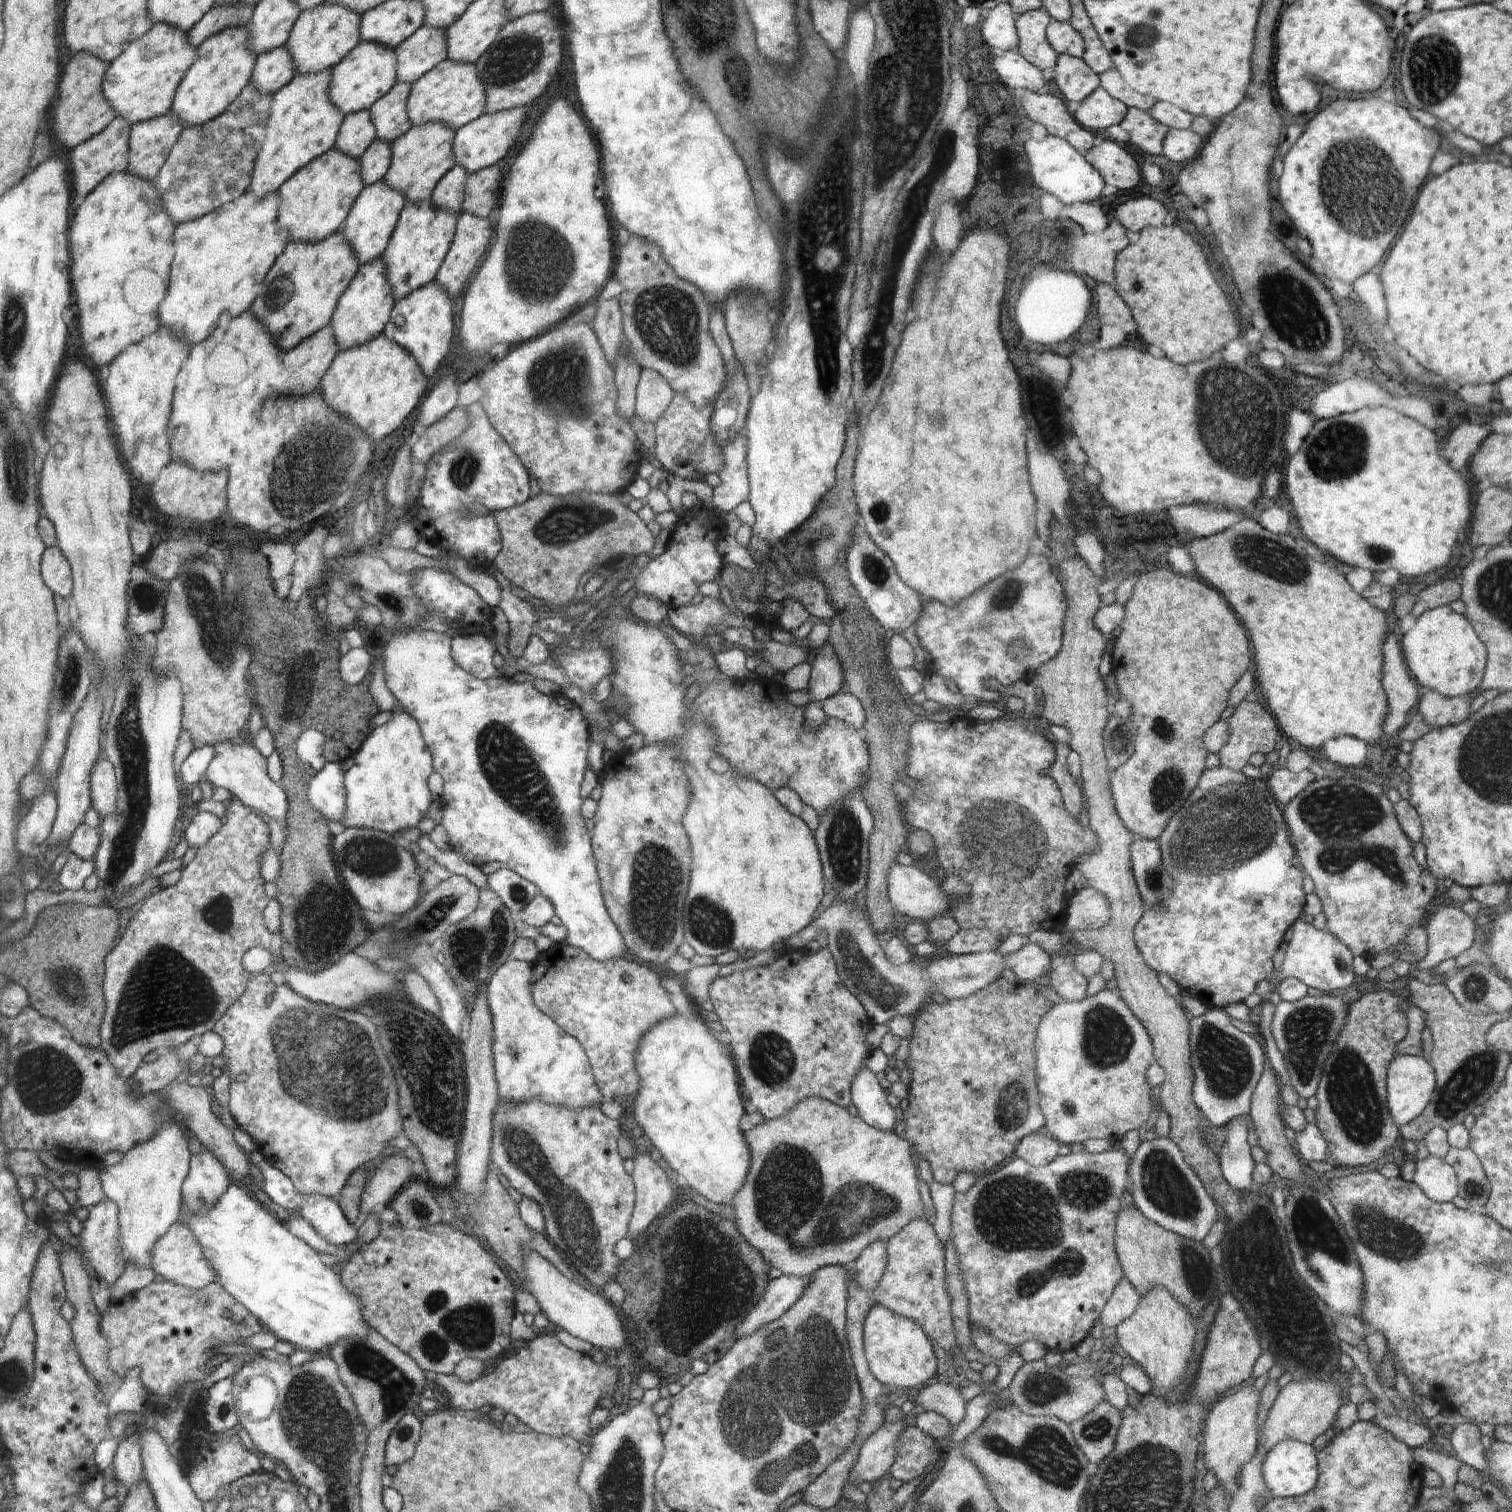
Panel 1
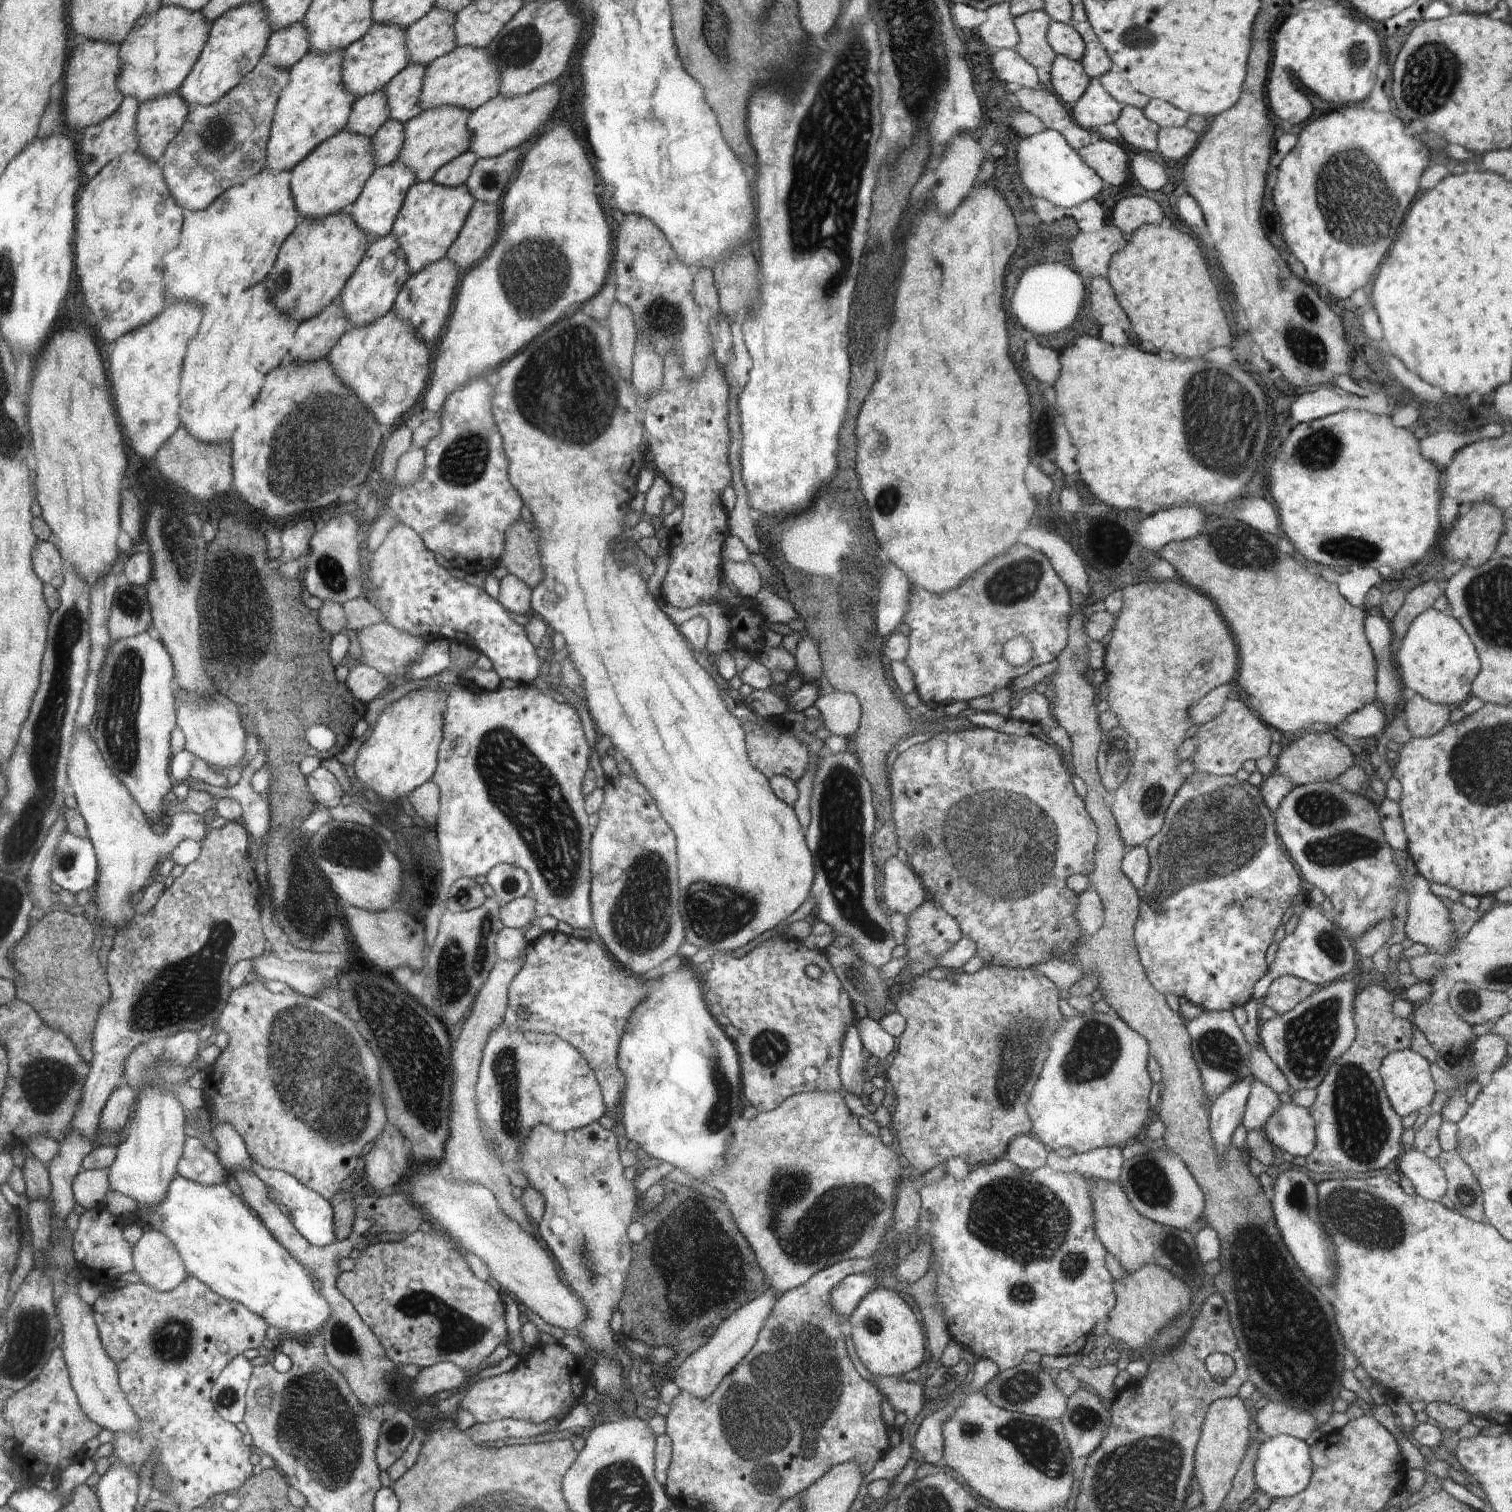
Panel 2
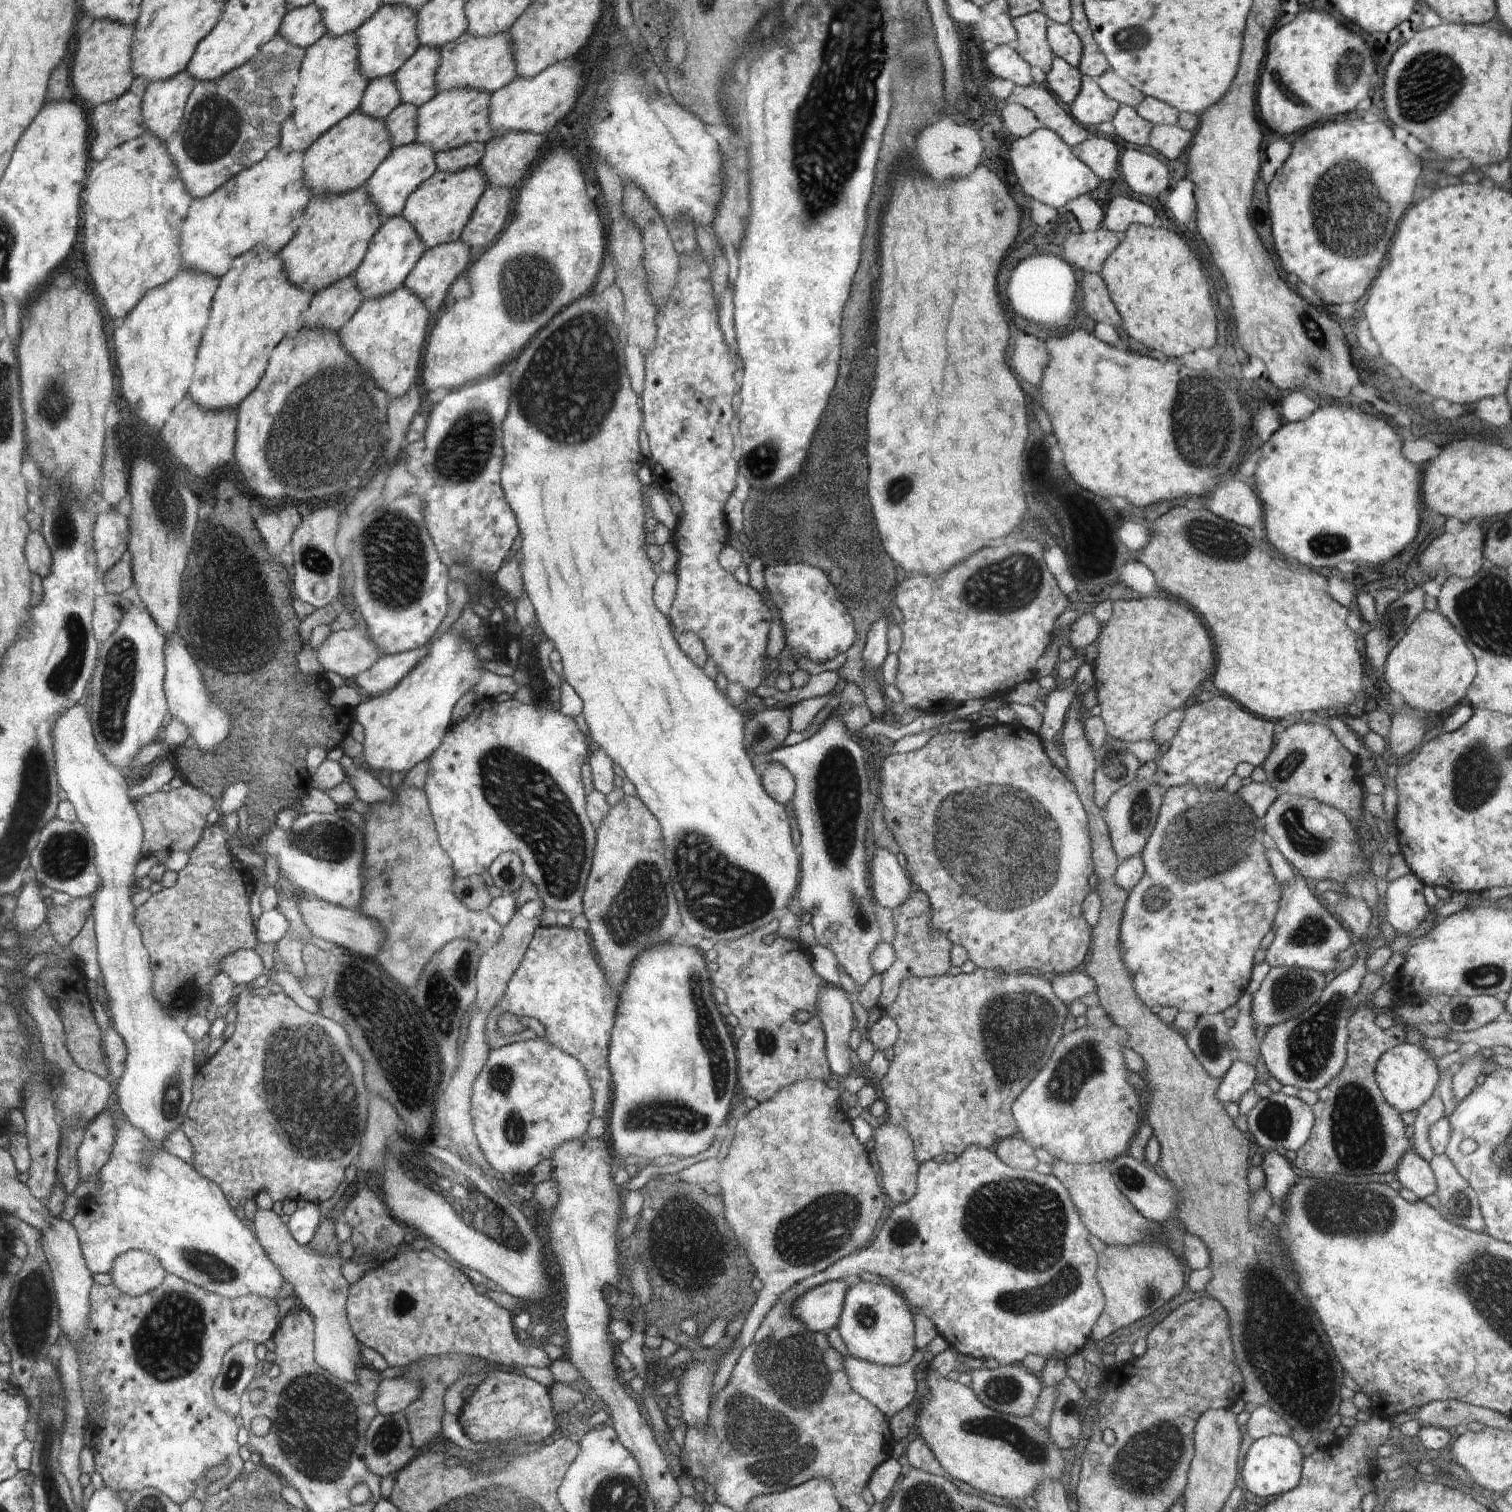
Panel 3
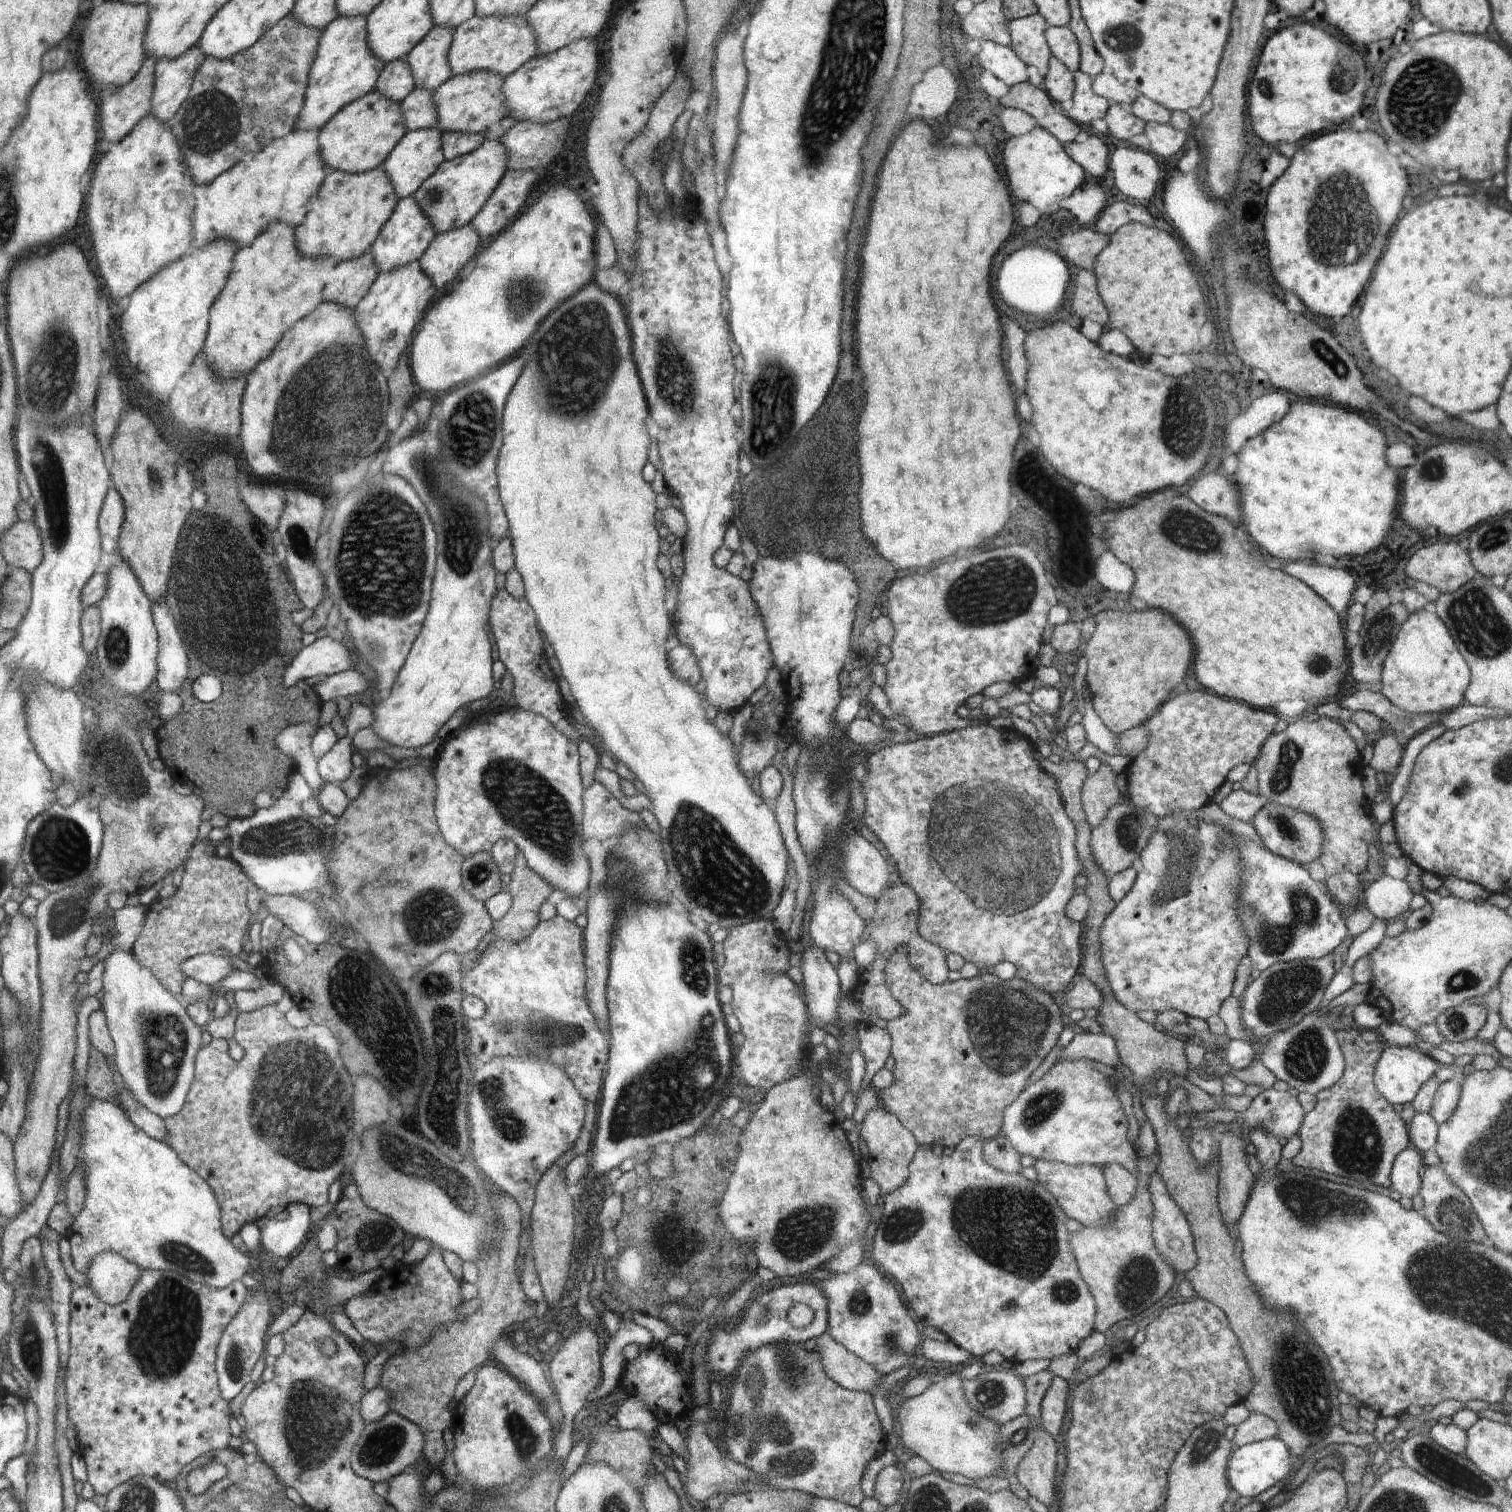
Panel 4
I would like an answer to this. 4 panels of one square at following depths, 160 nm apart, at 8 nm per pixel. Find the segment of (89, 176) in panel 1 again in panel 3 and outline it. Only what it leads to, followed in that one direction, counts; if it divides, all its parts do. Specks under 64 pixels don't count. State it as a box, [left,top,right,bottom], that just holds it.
[90,77,150,162]

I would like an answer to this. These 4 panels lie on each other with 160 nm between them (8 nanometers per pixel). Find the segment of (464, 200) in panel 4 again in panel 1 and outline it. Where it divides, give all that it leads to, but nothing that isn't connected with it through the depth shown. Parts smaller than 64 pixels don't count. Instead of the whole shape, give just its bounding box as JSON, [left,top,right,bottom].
[381,199,463,301]

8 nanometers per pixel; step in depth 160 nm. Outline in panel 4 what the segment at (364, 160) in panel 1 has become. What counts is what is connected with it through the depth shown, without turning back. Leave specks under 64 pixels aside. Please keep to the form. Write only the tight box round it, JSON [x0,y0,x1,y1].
[400,88,438,132]

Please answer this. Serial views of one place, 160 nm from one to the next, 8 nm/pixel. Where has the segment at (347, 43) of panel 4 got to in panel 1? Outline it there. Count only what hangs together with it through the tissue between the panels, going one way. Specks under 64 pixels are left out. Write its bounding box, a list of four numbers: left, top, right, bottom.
[252,68,345,197]

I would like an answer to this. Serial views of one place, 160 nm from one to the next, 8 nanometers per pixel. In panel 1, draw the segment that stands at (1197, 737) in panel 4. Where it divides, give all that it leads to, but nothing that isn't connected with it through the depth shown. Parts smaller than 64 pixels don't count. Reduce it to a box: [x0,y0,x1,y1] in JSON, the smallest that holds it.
[1217,701,1283,771]

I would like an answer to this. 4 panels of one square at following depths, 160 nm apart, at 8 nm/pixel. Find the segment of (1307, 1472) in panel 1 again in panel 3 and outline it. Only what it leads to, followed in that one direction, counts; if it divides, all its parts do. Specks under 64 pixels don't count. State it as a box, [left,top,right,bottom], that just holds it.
[1241,1435,1304,1498]

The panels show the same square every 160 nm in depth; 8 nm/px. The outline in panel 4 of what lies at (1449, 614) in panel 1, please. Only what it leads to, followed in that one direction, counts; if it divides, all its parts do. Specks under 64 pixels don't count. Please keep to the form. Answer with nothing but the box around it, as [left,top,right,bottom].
[1380,607,1471,712]

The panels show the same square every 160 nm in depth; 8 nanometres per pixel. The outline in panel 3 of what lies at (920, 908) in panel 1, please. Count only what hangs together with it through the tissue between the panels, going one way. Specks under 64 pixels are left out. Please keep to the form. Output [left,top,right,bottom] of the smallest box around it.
[869,847,916,910]

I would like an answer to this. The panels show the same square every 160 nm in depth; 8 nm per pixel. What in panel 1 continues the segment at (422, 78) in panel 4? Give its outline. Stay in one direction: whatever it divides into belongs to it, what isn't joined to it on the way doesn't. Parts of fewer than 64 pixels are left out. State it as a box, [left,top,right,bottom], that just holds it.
[369,81,414,144]

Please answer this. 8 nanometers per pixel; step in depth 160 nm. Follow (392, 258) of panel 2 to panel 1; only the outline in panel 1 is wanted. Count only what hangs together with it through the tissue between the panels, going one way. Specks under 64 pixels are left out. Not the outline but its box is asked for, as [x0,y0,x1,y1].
[330,256,396,350]

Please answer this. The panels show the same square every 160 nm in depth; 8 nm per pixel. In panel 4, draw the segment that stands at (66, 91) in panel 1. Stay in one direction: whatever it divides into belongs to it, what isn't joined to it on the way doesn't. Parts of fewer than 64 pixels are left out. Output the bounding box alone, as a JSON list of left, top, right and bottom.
[82,2,149,89]

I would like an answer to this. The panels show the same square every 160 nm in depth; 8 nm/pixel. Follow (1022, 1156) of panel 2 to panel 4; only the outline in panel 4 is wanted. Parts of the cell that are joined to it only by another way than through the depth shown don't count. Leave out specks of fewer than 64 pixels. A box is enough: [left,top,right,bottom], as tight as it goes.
[982,1134,1024,1174]

